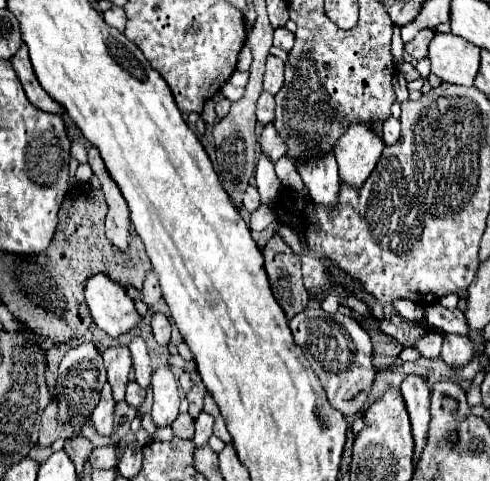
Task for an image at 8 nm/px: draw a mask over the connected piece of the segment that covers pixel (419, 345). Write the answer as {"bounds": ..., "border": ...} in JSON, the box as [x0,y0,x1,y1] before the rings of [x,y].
{"bounds":[413,331,443,359],"border":[[[431,331],[431,333],[427,333],[425,337],[421,337],[421,341],[417,341],[417,343],[413,345],[413,349],[417,349],[417,353],[419,353],[421,357],[433,359],[433,357],[439,357],[439,353],[441,353],[441,343],[443,343],[441,335]]]}

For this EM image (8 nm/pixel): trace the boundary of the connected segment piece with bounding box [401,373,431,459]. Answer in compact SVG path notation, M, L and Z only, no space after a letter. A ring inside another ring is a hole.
M407 375L401 383L401 393L411 417L413 439L415 439L415 459L419 459L425 443L427 443L427 427L429 427L429 385L421 375Z

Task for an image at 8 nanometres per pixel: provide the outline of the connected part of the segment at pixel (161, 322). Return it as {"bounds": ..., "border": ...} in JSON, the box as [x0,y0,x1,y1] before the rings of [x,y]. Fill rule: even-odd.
{"bounds":[151,313,171,345],"border":[[[155,313],[155,315],[153,315],[153,321],[151,321],[151,327],[153,327],[153,333],[155,333],[155,341],[157,341],[159,345],[167,345],[169,339],[171,339],[169,319],[167,319],[163,313]]]}

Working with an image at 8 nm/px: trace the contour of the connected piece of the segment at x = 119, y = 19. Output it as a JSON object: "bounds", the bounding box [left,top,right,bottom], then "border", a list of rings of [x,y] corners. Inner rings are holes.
{"bounds":[103,7,127,33],"border":[[[113,7],[113,9],[105,11],[105,13],[103,13],[103,17],[105,17],[105,21],[107,21],[111,27],[119,29],[121,33],[125,31],[125,21],[127,21],[127,17],[125,17],[125,13],[123,13],[123,9],[121,9],[121,7]]]}

